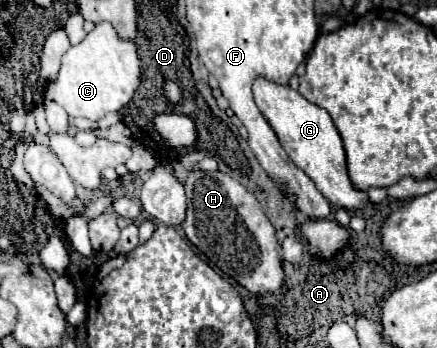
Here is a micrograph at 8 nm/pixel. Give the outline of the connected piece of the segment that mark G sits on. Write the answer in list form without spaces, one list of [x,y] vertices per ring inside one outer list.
[[[257,79],[253,85],[255,103],[273,127],[273,131],[279,135],[281,147],[287,151],[289,159],[303,169],[319,193],[335,207],[343,207],[347,211],[357,211],[369,205],[369,197],[365,191],[359,191],[353,187],[349,173],[347,173],[347,159],[341,135],[337,127],[333,125],[333,119],[325,109],[321,109],[315,103],[309,103],[303,95],[293,91],[287,85],[275,85],[265,79]]]

